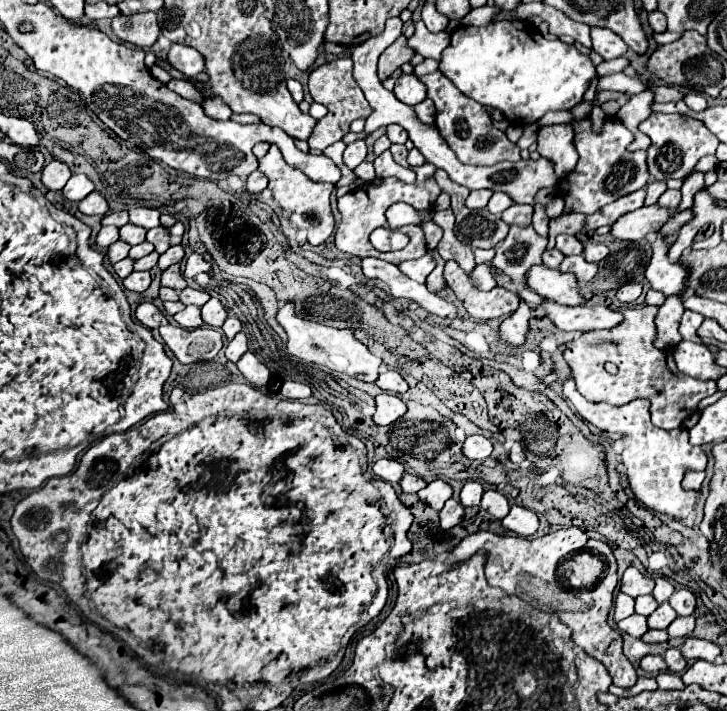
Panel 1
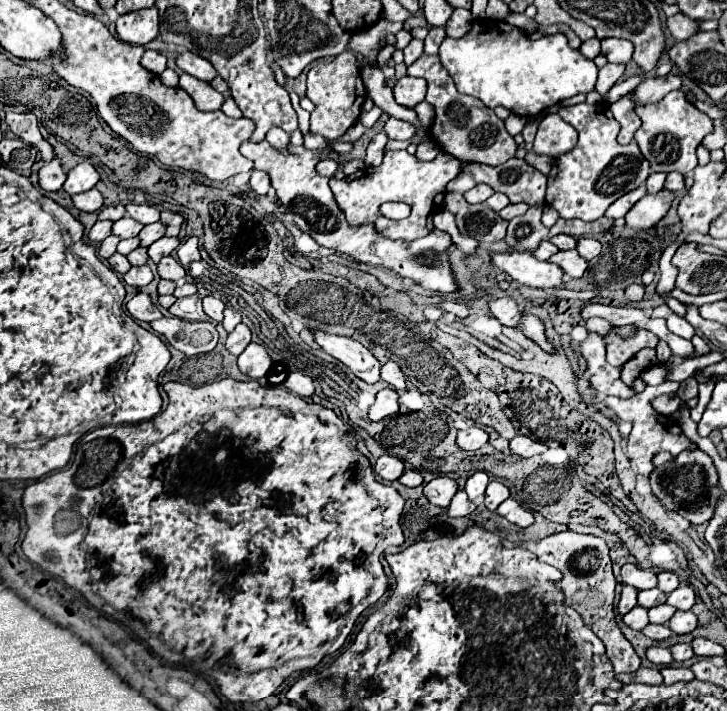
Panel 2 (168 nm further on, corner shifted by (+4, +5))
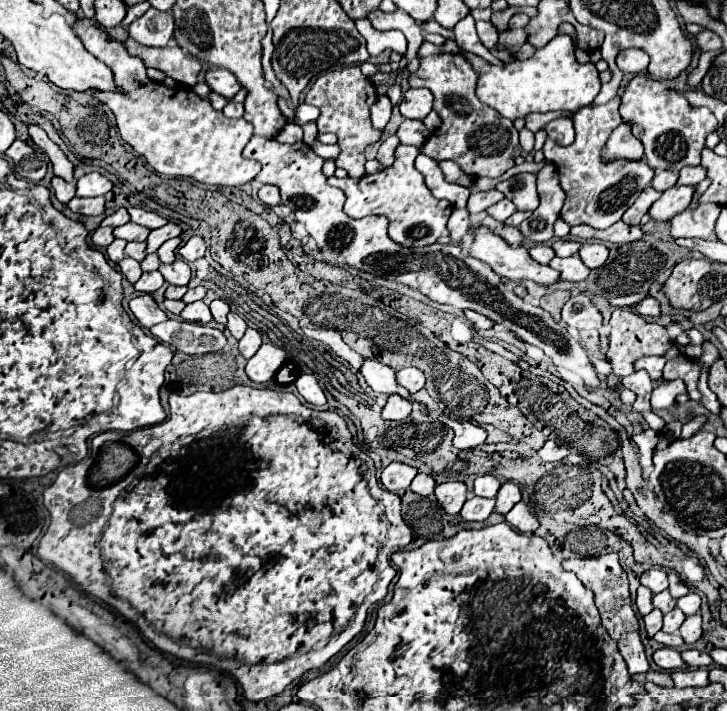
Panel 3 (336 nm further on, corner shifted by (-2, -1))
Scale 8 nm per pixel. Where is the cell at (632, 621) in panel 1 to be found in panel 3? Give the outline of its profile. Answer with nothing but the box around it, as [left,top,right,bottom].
[643,609,663,637]

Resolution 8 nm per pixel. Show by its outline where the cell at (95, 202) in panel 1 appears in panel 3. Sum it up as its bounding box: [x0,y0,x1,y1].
[67,197,105,215]

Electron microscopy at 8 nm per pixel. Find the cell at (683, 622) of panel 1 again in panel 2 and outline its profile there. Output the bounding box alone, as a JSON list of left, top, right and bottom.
[667,611,697,635]

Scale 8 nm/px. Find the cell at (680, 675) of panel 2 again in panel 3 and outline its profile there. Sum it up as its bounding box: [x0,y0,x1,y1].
[671,669,709,687]

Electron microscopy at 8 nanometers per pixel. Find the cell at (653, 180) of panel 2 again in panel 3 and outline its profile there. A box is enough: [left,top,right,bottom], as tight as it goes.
[651,171,679,193]

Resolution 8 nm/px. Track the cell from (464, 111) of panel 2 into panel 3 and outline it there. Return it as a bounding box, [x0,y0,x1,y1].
[409,55,521,177]

